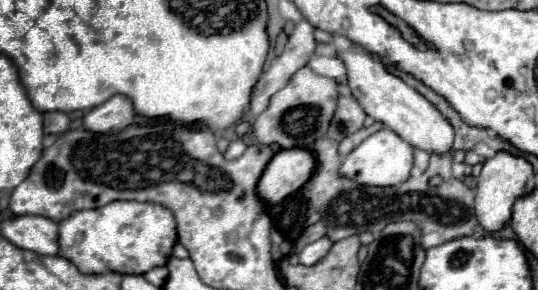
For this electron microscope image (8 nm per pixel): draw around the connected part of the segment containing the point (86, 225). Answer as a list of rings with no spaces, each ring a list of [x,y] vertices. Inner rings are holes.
[[[109,202],[101,208],[77,210],[59,222],[59,254],[61,258],[73,262],[83,274],[145,274],[155,266],[165,266],[173,246],[177,244],[177,224],[169,208],[153,202]]]

